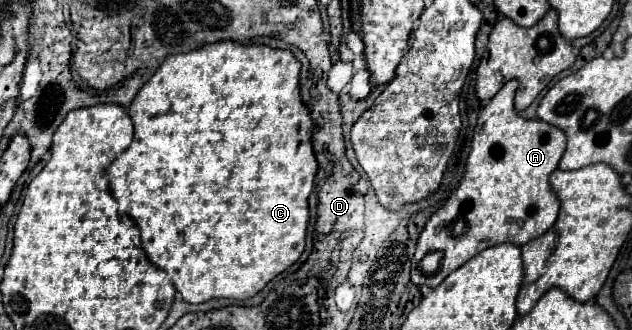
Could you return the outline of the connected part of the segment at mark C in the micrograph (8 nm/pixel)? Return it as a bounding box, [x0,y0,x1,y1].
[110,40,318,304]

